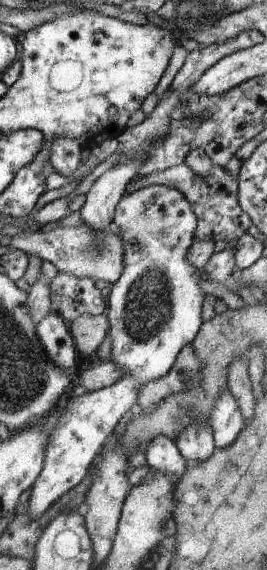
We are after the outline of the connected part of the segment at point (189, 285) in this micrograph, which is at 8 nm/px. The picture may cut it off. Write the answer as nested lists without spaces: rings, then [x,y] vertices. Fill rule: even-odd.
[[[160,184],[140,188],[136,193],[122,198],[114,222],[120,229],[125,247],[125,268],[120,279],[111,287],[107,317],[111,325],[111,359],[122,366],[127,374],[113,386],[80,396],[75,395],[66,407],[61,424],[53,433],[47,448],[45,467],[31,487],[26,508],[33,520],[41,518],[65,493],[84,481],[98,452],[114,433],[120,420],[126,413],[137,409],[141,387],[149,381],[165,376],[174,367],[178,354],[186,345],[193,343],[205,322],[203,303],[210,286],[206,283],[204,274],[199,277],[196,275],[197,267],[187,258],[197,232],[198,217],[185,193]]]

